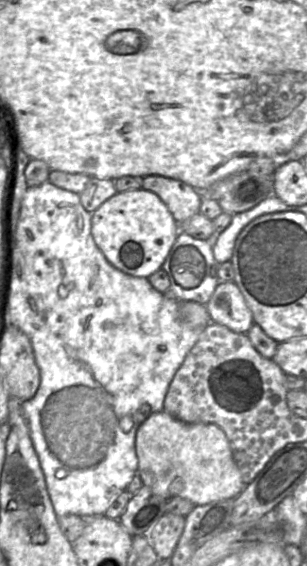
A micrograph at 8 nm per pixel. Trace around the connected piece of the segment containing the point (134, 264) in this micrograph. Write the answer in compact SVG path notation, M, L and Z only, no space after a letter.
M143 188L116 192L91 214L91 233L100 251L115 268L135 277L148 278L154 272L162 269L179 231L180 224L175 221L160 197Z

